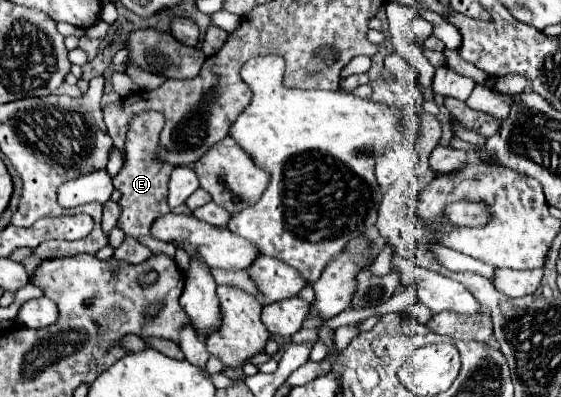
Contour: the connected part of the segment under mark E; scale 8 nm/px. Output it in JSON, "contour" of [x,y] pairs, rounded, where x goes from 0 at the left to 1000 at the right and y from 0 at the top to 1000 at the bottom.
{"contour":[[[273,277],[250,285],[235,297],[223,350],[226,406],[223,406],[219,426],[212,431],[212,441],[201,451],[201,466],[205,466],[205,476],[216,481],[212,516],[219,526],[209,572],[216,572],[223,582],[223,592],[234,592],[248,612],[262,617],[273,637],[294,637],[294,642],[308,647],[312,642],[308,612],[283,607],[266,582],[269,567],[273,567],[273,557],[280,547],[301,537],[301,516],[298,516],[298,461],[301,461],[305,421],[298,411],[287,411],[287,406],[276,401],[280,370],[283,370],[283,335],[291,325],[291,310],[294,310],[291,290]]]}

